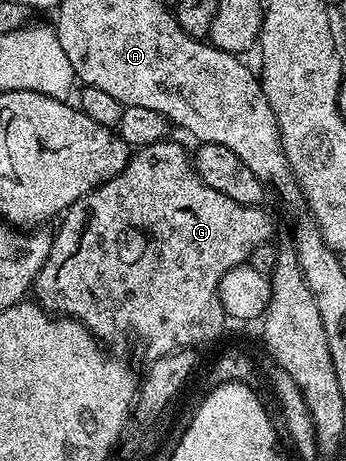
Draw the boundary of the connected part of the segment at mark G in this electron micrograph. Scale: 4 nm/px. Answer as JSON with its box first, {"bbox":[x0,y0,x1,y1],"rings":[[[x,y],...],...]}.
{"bbox":[33,140,275,360],"rings":[[[164,140],[157,144],[138,147],[120,174],[113,176],[113,180],[101,184],[83,198],[78,198],[65,211],[58,223],[58,225],[60,224],[59,231],[54,231],[49,256],[41,268],[41,272],[35,277],[33,287],[33,294],[36,294],[34,297],[44,310],[56,316],[66,315],[68,318],[76,318],[80,324],[90,328],[92,334],[100,340],[119,338],[122,334],[127,333],[136,334],[143,341],[143,350],[151,360],[164,358],[167,354],[189,348],[189,340],[191,340],[191,274],[220,274],[221,277],[224,277],[225,272],[244,265],[258,245],[268,245],[272,241],[270,238],[275,234],[275,222],[266,214],[263,206],[237,204],[237,200],[229,200],[229,196],[217,192],[217,188],[209,188],[209,184],[200,180],[189,150],[187,154],[186,148],[181,143],[171,141]]]}

